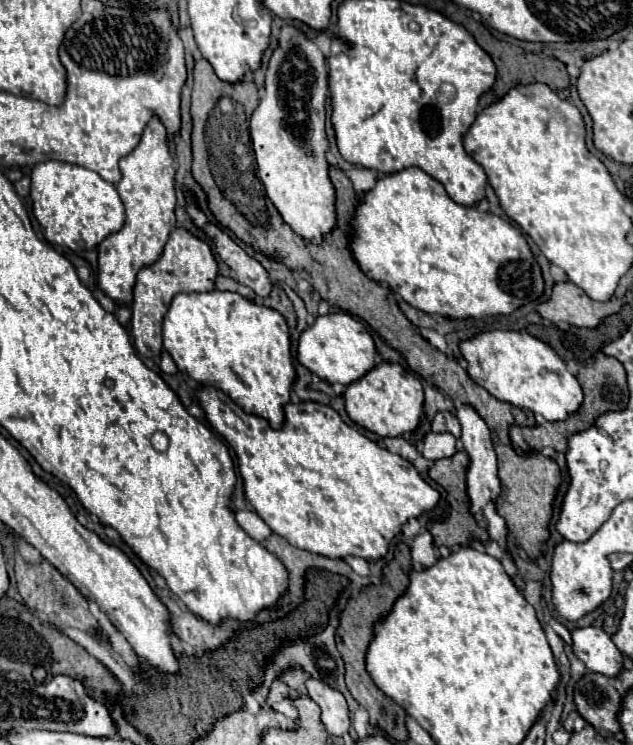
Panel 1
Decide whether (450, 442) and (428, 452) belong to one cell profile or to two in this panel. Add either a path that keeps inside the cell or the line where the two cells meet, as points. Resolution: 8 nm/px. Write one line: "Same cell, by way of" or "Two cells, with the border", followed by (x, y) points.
Same cell, by way of (439, 446)

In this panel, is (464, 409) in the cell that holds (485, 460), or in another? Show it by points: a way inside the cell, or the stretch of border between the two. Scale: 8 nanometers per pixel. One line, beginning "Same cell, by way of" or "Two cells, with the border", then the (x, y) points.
Same cell, by way of (483, 455)

